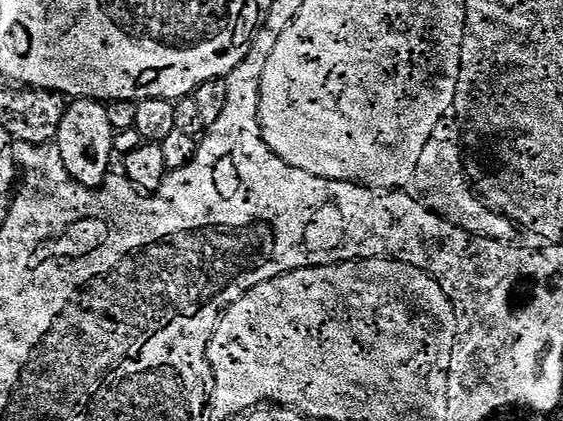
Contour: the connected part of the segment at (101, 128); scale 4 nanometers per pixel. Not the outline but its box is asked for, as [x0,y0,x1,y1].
[55,99,116,189]

